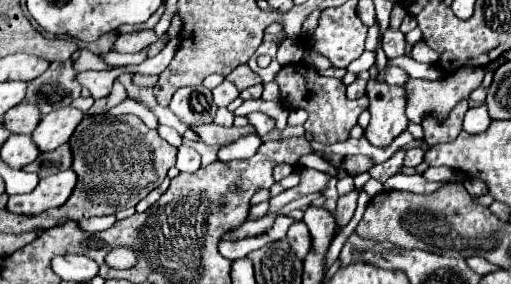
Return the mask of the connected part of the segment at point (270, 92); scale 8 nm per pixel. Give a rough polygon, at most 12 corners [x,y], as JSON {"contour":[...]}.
{"contour":[[275,81],[263,84],[262,99],[280,101]]}

